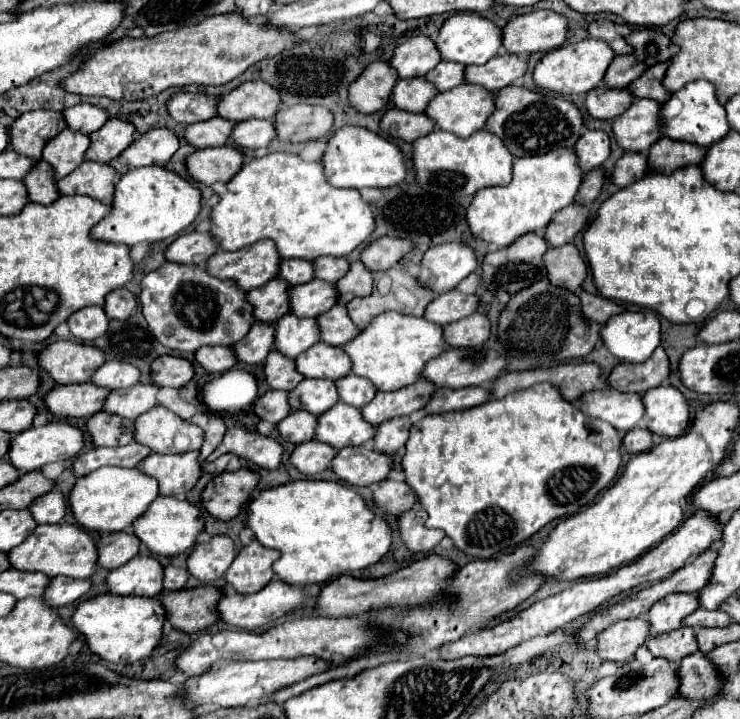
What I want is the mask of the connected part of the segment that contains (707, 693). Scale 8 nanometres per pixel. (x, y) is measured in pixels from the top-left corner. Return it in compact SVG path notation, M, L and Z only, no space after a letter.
M692 653L682 659L678 667L680 677L680 693L688 699L710 699L720 693L724 687L724 679L720 669L704 655L704 653Z

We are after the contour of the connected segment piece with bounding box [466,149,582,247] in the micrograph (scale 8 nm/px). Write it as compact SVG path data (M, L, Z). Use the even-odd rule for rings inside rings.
M558 149L540 157L514 159L512 181L506 187L484 187L474 195L466 221L470 233L476 239L482 239L494 247L508 247L522 235L530 231L544 231L552 215L574 201L574 195L580 187L582 171L576 163L574 151Z

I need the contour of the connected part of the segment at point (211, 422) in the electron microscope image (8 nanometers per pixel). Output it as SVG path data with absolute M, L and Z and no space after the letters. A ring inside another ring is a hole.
M204 413L204 415L198 415L198 417L192 417L190 419L192 423L200 423L200 427L204 429L204 443L202 443L202 449L200 449L200 463L202 463L202 469L206 473L212 473L214 469L210 465L204 463L204 459L220 445L224 433L226 433L226 427L224 427L224 421L220 417L210 417L210 413Z

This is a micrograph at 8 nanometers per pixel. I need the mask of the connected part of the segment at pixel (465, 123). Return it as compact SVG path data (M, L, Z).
M462 83L456 89L438 93L424 113L438 129L466 139L484 129L484 123L492 113L492 101L494 93L488 93L478 85Z

